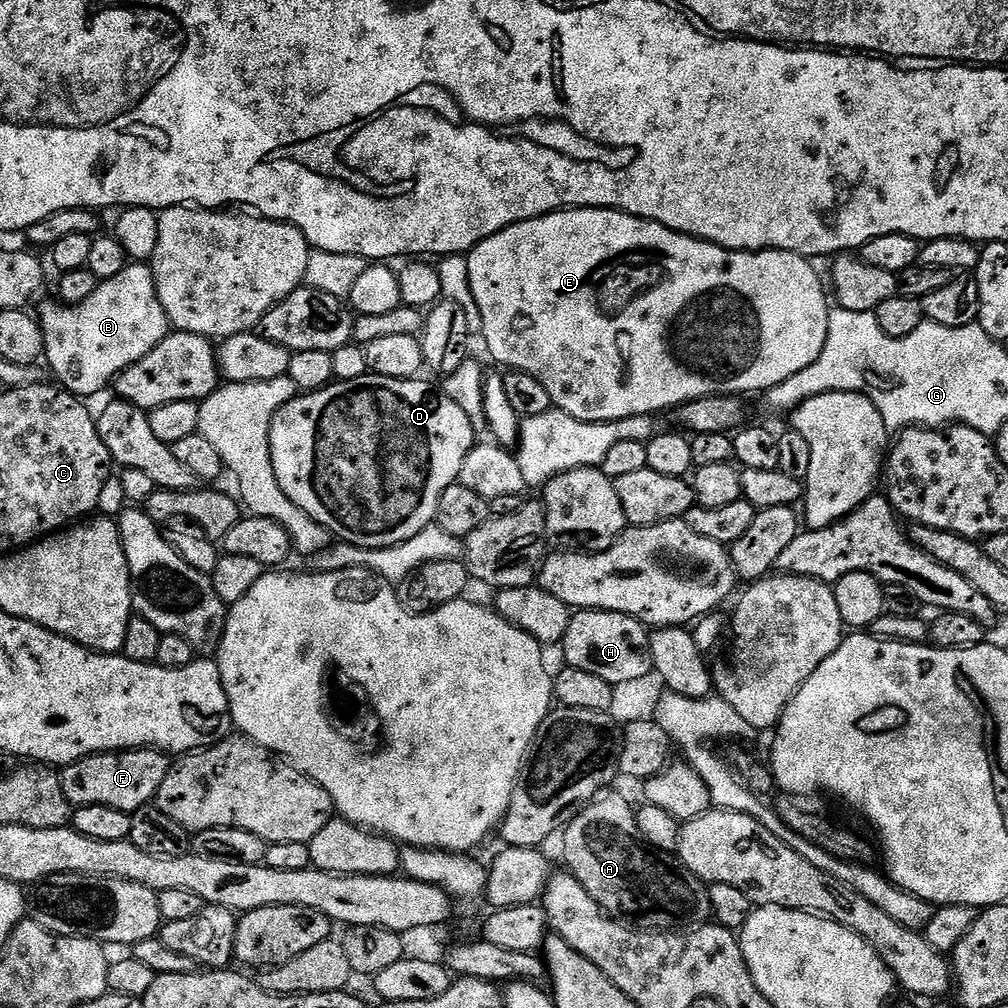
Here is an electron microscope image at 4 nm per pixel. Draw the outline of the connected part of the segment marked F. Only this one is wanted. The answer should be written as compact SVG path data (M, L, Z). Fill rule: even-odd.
M138 748L126 752L99 752L73 764L63 765L60 772L62 790L74 806L110 806L129 814L147 808L155 801L166 778L170 760L155 748Z

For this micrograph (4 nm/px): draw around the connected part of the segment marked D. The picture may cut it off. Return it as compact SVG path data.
M369 374L353 380L336 380L327 388L320 388L316 392L297 394L289 404L282 406L282 410L278 410L278 414L274 414L274 422L270 426L270 454L274 462L274 474L282 490L286 490L286 498L290 498L294 506L310 514L314 522L326 526L337 541L359 548L389 548L398 542L406 542L406 538L414 538L418 530L433 523L442 494L446 494L449 486L459 481L464 459L477 443L474 427L462 407L452 401L443 390L436 389L435 392L424 378L399 380Z

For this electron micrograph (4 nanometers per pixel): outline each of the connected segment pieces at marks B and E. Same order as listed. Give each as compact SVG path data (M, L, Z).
M144 262L129 263L122 274L100 281L98 290L80 304L48 303L41 303L38 308L38 319L44 331L44 360L52 367L59 387L67 388L72 395L81 398L96 396L107 384L109 387L120 373L146 358L146 354L165 340L170 331L168 315L158 298L154 274Z
M566 208L559 212L548 212L545 216L535 216L533 220L523 220L477 244L471 252L467 253L467 258L470 266L470 290L474 290L474 302L478 302L478 314L482 314L482 341L484 340L485 346L488 347L489 354L501 364L501 369L525 372L530 374L530 378L538 378L538 382L542 382L542 386L546 386L546 394L550 394L555 407L561 408L566 414L586 422L610 422L622 418L661 414L660 412L666 411L667 408L676 410L682 404L689 404L695 400L705 400L711 396L736 398L741 395L739 392L760 392L760 394L764 394L767 393L768 389L776 388L782 382L786 382L786 378L794 378L794 374L806 370L806 366L810 366L816 361L818 354L822 354L822 346L826 346L830 296L826 291L825 281L824 284L820 281L820 276L816 273L815 266L812 265L815 263L809 257L799 256L793 252L773 252L771 250L735 252L729 248L699 240L697 236L687 236L681 232L675 232L653 220L643 220L637 216L620 212L616 208Z

